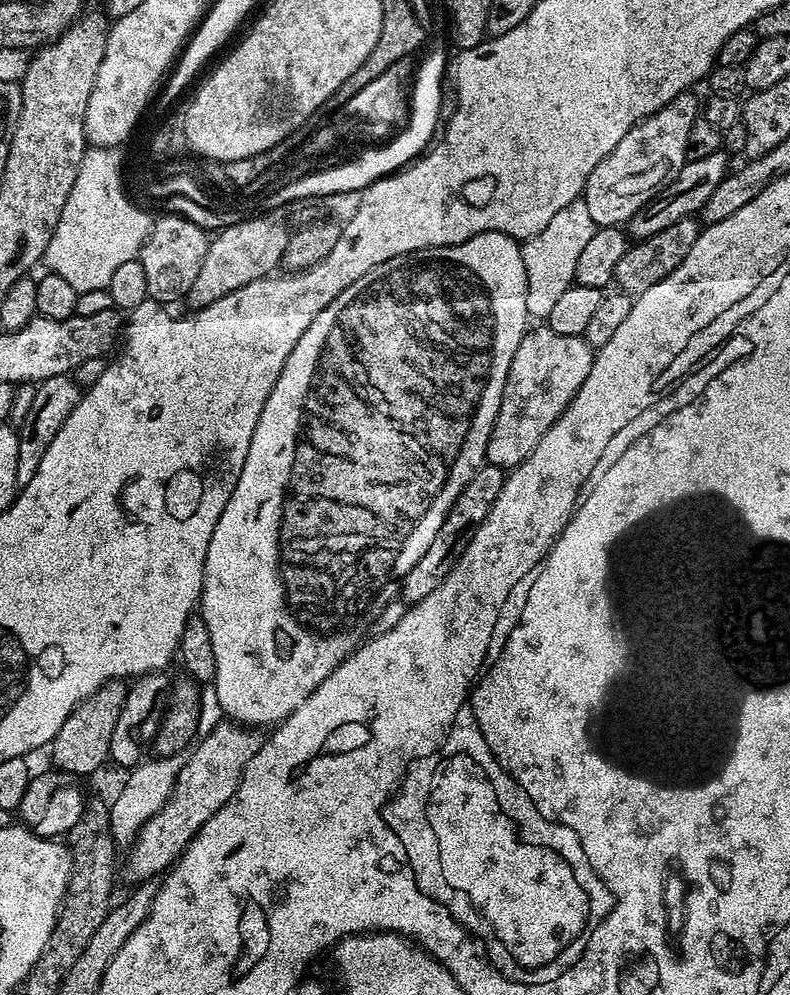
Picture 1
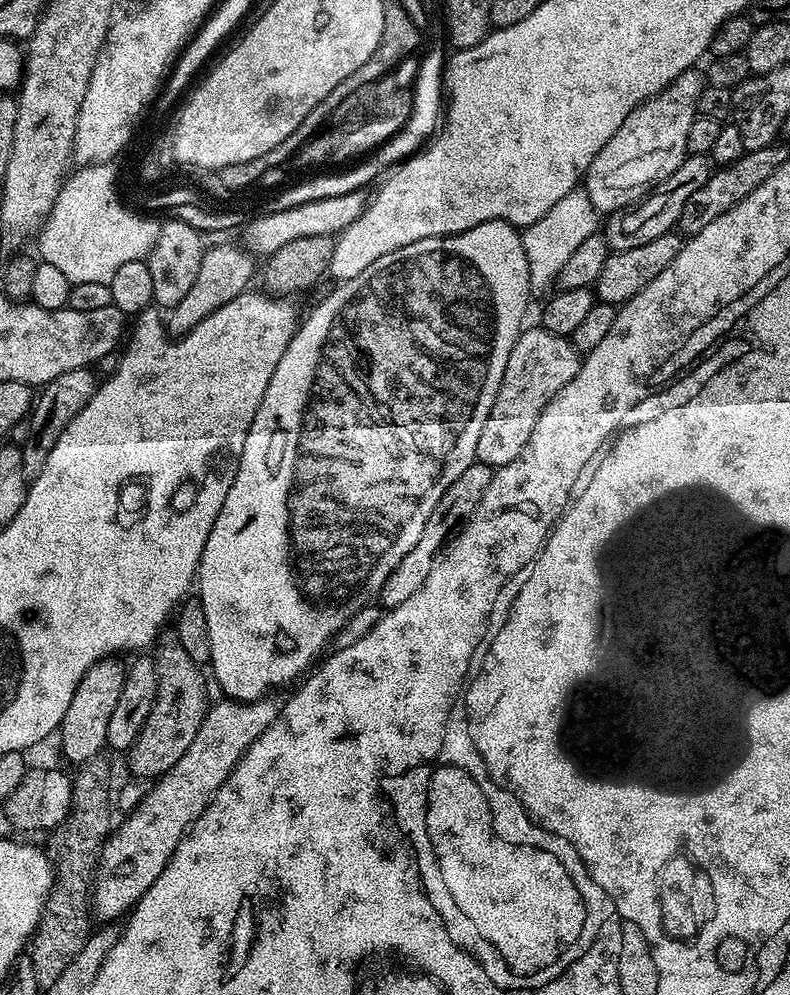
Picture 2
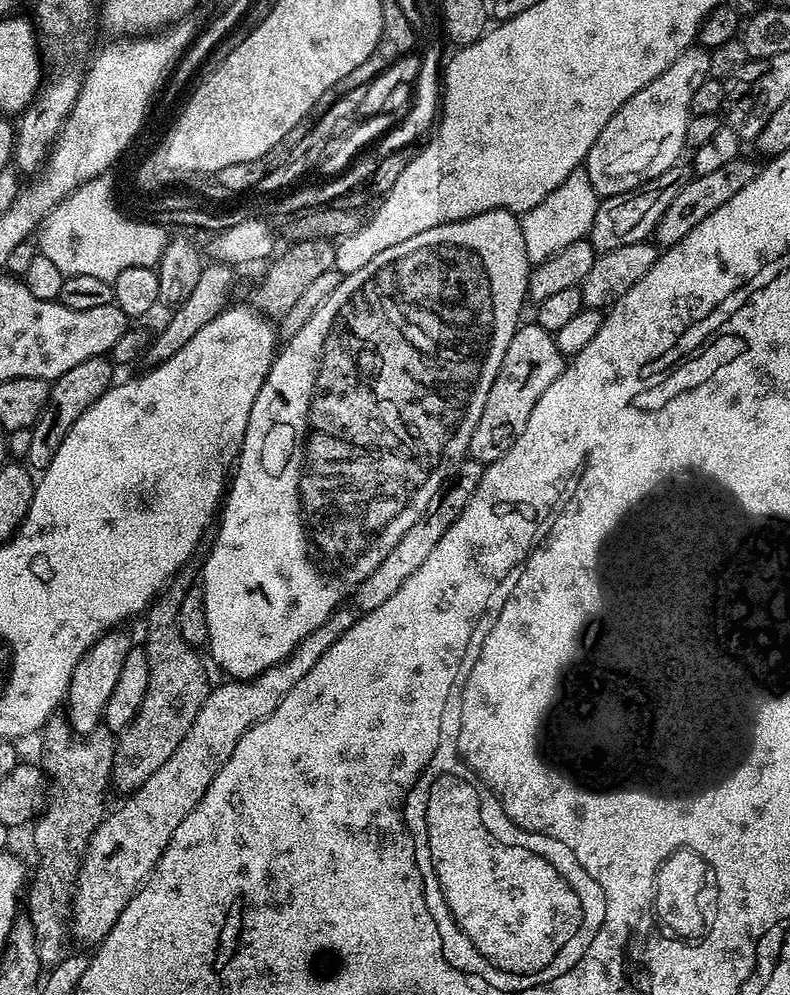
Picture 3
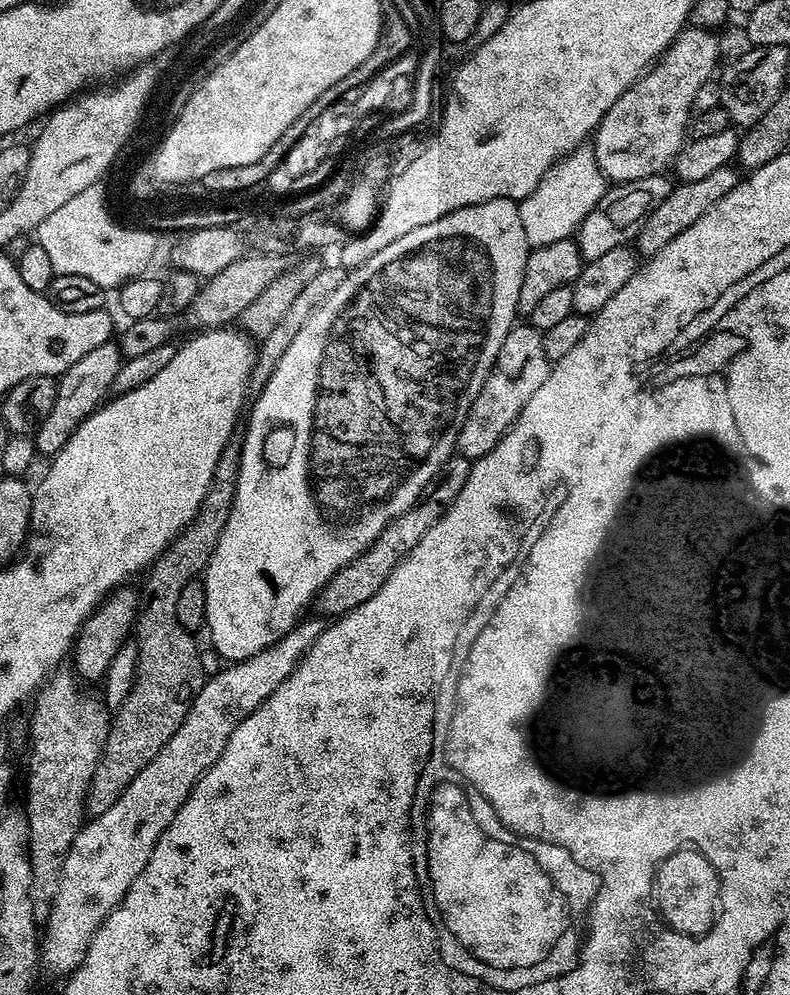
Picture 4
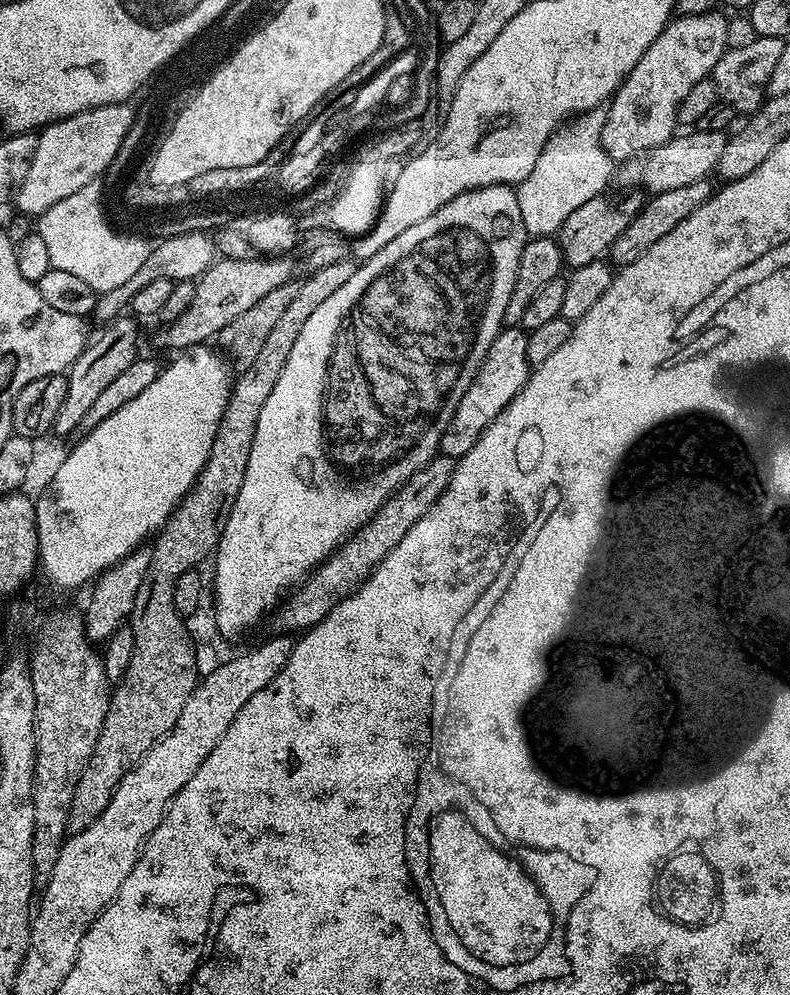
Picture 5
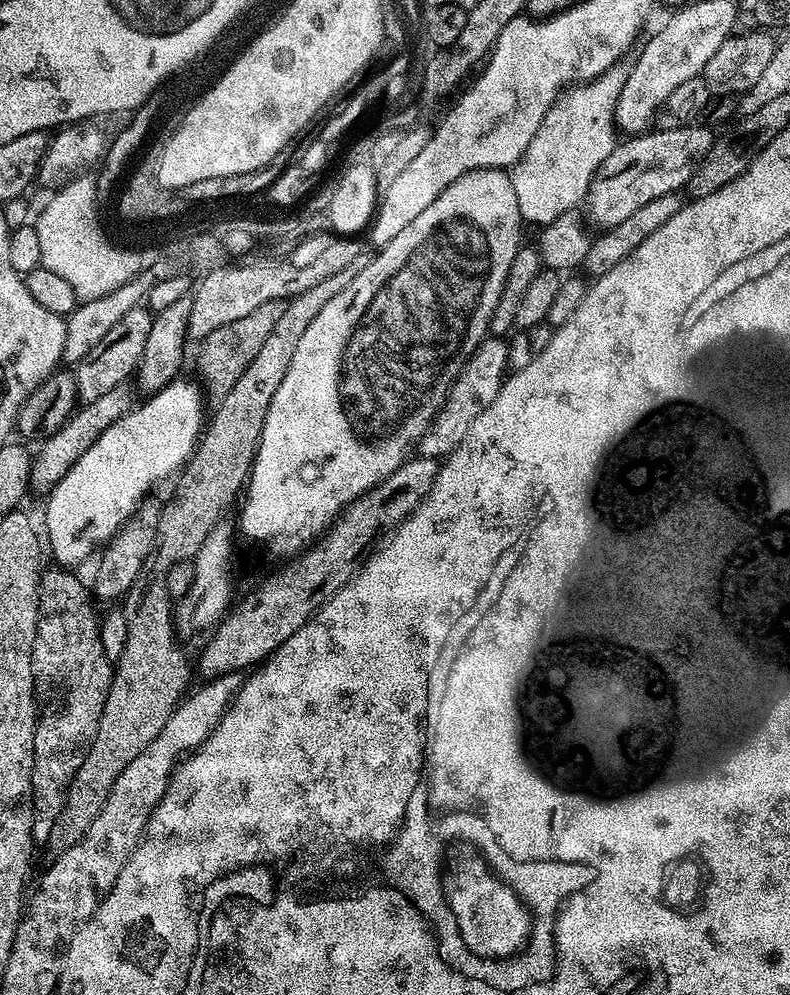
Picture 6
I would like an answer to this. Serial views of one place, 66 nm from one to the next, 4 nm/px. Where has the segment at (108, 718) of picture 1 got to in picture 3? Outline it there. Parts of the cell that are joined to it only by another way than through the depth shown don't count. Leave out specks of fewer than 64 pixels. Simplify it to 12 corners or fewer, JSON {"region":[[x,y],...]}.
{"region":[[106,632],[74,668],[66,719],[83,738],[101,727],[134,640]]}

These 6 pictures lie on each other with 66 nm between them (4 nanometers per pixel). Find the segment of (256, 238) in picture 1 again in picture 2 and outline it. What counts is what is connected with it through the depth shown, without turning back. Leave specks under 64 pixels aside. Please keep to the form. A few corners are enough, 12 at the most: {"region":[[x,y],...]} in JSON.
{"region":[[247,247],[205,251],[194,286],[166,312],[169,337],[185,336],[249,291],[258,266]]}

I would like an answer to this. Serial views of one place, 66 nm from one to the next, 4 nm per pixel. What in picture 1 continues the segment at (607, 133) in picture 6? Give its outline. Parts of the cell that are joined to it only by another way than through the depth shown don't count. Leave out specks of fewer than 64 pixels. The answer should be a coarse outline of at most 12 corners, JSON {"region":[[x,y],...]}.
{"region":[[581,198],[523,241],[526,310],[547,318],[597,227]]}

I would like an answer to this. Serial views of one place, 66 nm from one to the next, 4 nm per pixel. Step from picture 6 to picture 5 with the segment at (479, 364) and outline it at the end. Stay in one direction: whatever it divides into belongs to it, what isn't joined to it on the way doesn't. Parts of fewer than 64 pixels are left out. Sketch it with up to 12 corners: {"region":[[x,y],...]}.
{"region":[[504,328],[440,452],[462,457],[523,390],[529,333]]}

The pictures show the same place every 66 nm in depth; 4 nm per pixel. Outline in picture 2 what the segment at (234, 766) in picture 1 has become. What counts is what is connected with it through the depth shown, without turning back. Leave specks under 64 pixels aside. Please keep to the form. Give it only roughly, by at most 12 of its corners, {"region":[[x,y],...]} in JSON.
{"region":[[221,698],[104,844],[97,921],[166,870],[281,705]]}

